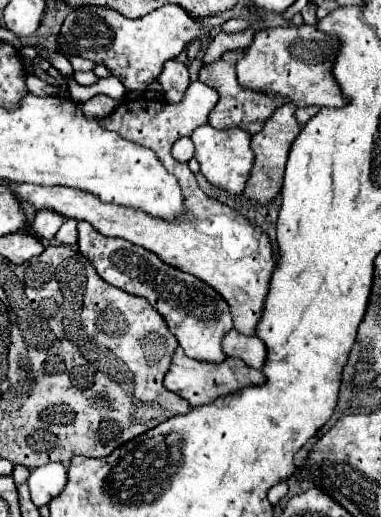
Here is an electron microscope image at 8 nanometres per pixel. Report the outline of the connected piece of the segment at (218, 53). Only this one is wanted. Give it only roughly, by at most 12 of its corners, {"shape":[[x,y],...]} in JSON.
{"shape":[[253,31],[219,33],[201,55],[209,65],[227,51],[245,49]]}

